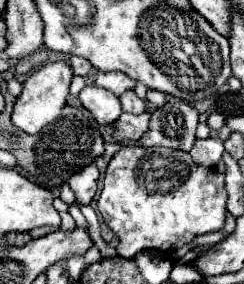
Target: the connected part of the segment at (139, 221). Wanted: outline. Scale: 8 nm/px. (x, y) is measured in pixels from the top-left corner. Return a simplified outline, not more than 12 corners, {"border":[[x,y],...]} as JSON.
{"border":[[128,144],[96,206],[116,252],[220,230],[224,172]]}

